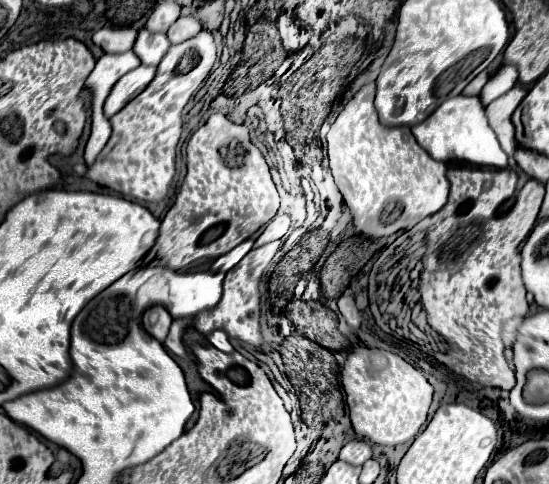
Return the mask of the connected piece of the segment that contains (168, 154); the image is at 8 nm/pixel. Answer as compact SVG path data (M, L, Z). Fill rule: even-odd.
M206 30L192 40L172 46L160 62L156 78L148 84L148 88L110 118L112 136L98 156L100 162L94 162L86 176L130 200L160 202L168 194L176 172L174 160L176 144L182 134L182 108L208 78L214 64L216 44L212 34ZM134 126L140 126L140 142L134 140Z

